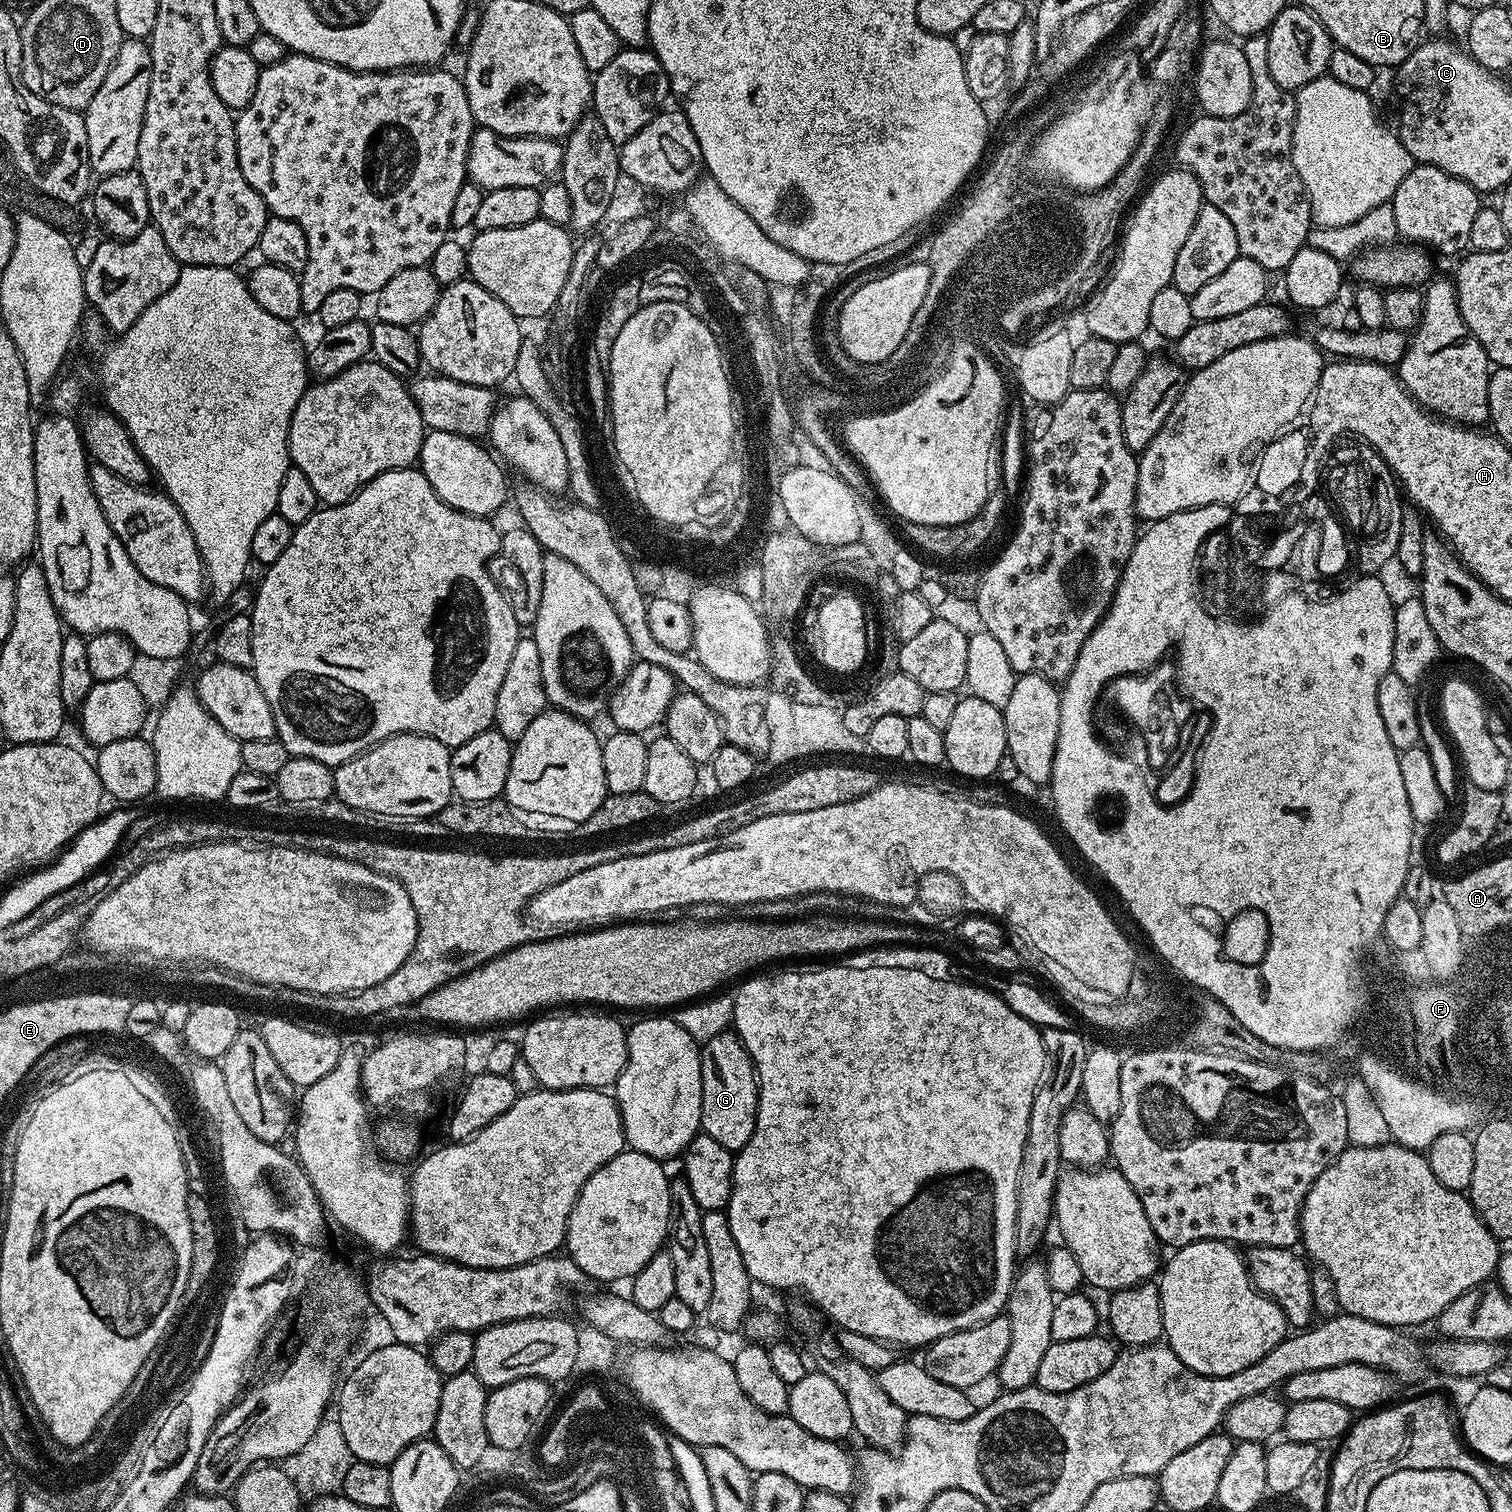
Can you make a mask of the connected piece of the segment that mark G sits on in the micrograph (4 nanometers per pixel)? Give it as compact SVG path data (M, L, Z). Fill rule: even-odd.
M725 1030L714 1038L703 1041L700 1049L702 1066L702 1118L703 1135L709 1136L733 1154L742 1150L754 1134L756 1107L760 1085L756 1082L756 1068L746 1046L735 1031Z

